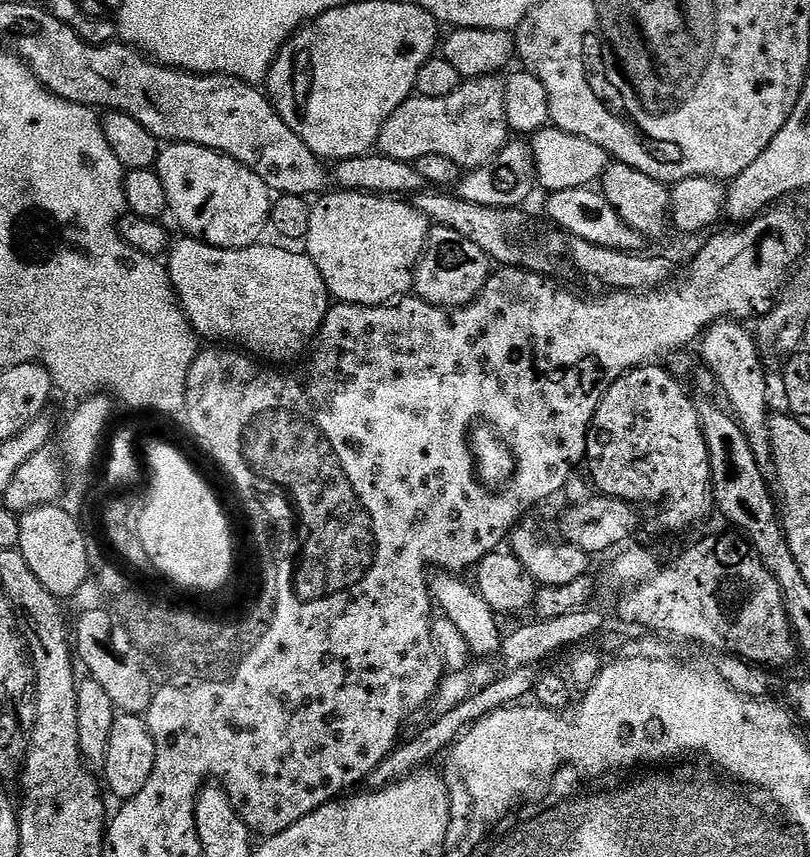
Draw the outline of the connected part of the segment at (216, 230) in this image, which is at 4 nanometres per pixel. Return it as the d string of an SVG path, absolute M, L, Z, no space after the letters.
M169 143L159 149L154 165L154 173L160 180L163 203L172 211L174 219L189 237L204 241L211 247L221 250L233 248L251 248L261 239L260 231L268 224L270 207L269 189L248 168L229 156L222 156L213 148L203 148L197 144Z

